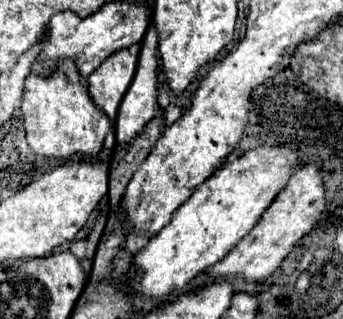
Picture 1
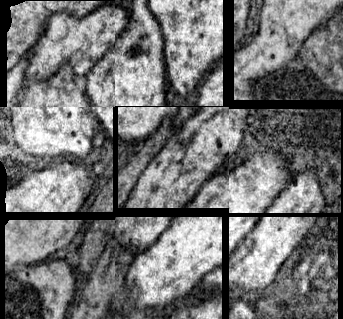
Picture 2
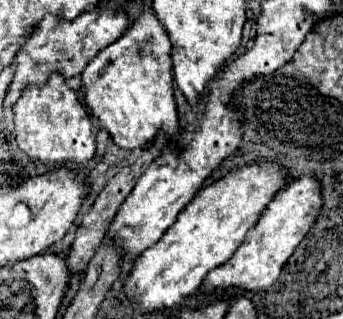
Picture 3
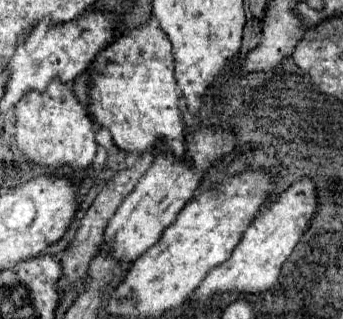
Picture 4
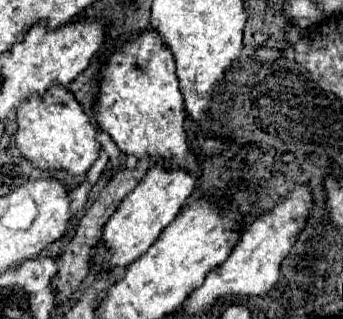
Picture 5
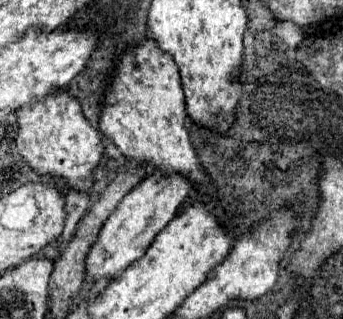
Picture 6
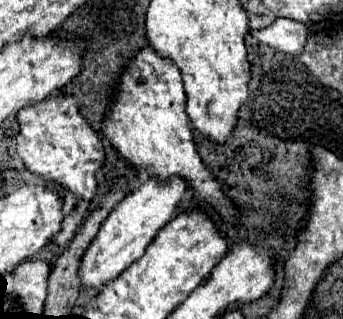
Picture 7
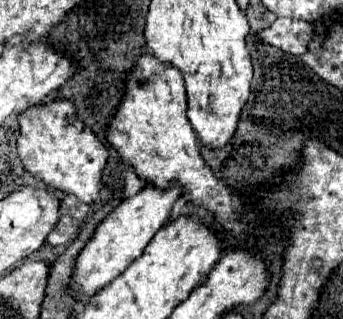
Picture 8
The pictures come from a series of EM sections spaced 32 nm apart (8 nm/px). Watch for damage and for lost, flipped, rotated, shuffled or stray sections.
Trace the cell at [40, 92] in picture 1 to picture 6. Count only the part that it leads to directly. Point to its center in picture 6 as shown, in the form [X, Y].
[53, 135]

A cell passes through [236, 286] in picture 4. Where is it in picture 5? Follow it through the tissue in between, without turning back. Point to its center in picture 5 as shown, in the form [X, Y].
[254, 266]

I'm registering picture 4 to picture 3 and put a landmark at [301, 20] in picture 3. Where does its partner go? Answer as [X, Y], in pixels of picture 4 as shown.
[301, 20]

